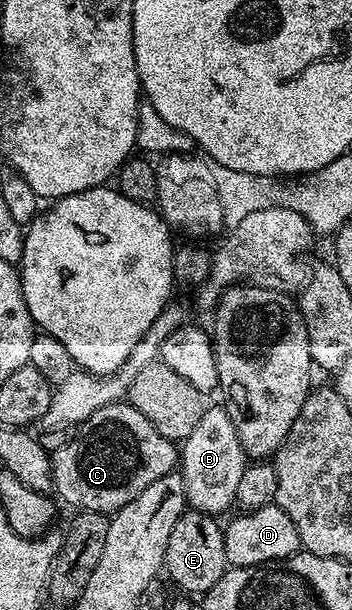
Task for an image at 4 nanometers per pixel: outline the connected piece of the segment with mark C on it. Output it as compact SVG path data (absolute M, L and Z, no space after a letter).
M122 400L103 406L100 410L94 411L84 421L83 426L84 432L80 436L73 437L68 444L63 444L51 452L51 483L54 495L60 501L63 499L65 503L72 504L75 510L114 515L121 506L127 505L141 494L146 486L151 486L158 478L168 476L178 467L178 445L158 434L157 428L145 418L145 414L128 401Z

